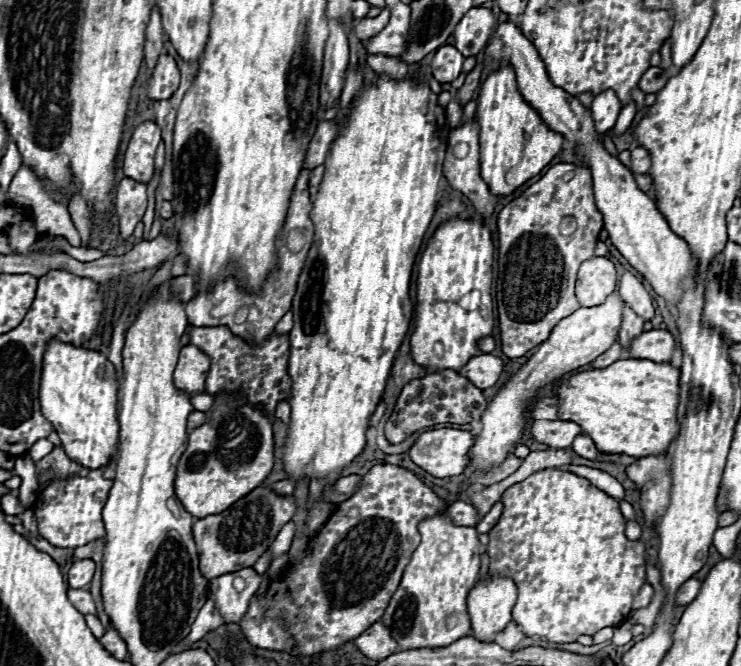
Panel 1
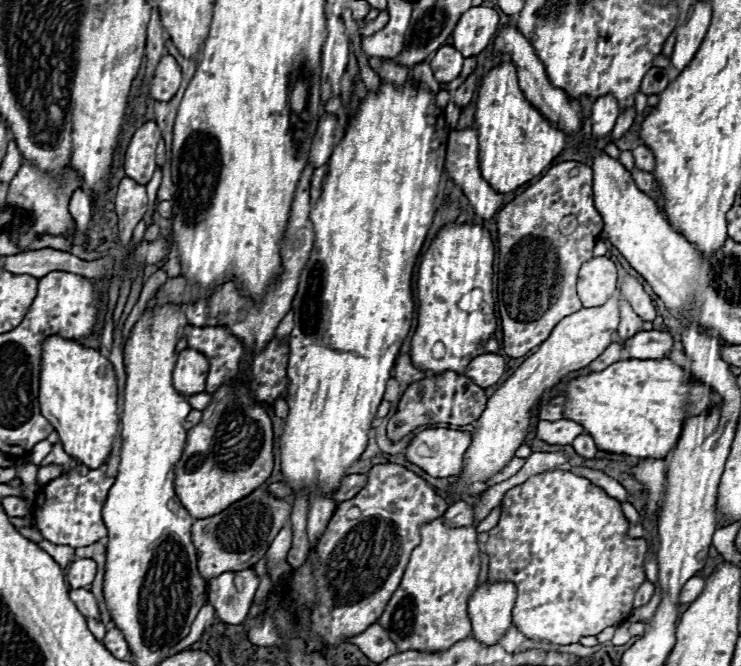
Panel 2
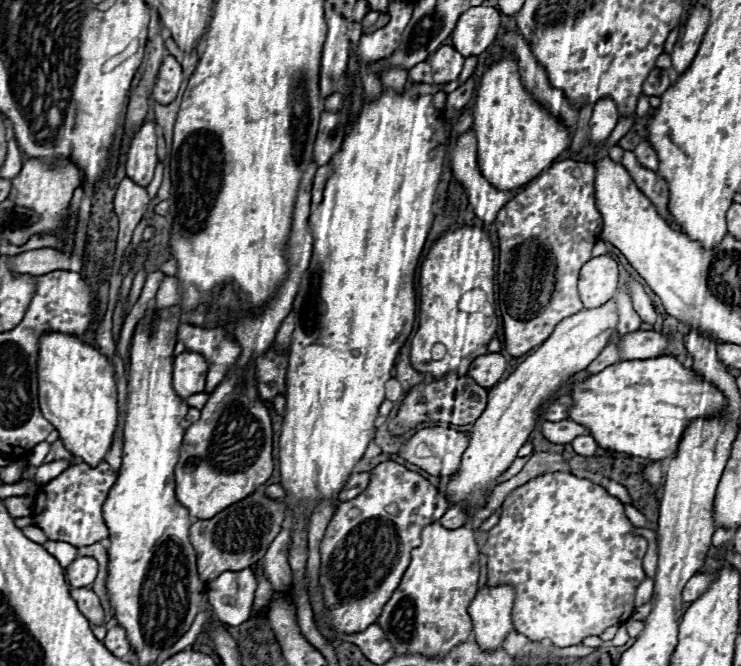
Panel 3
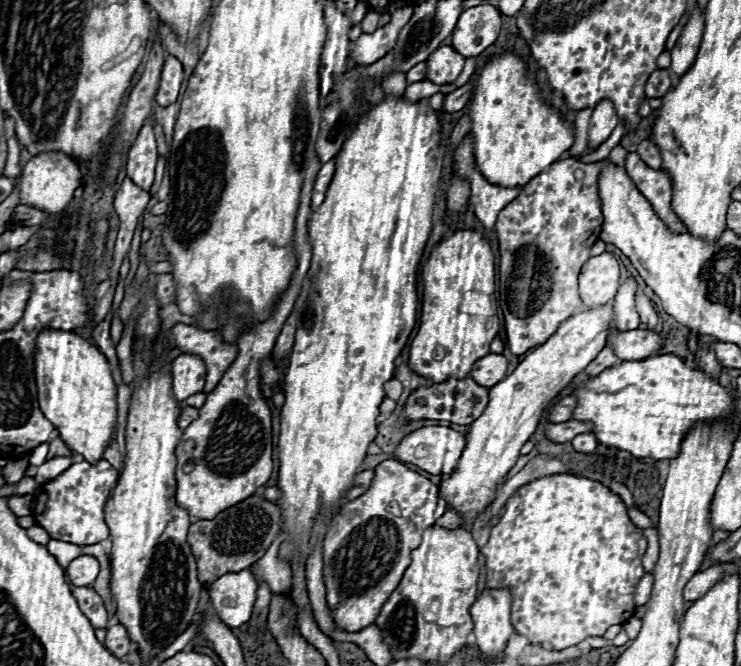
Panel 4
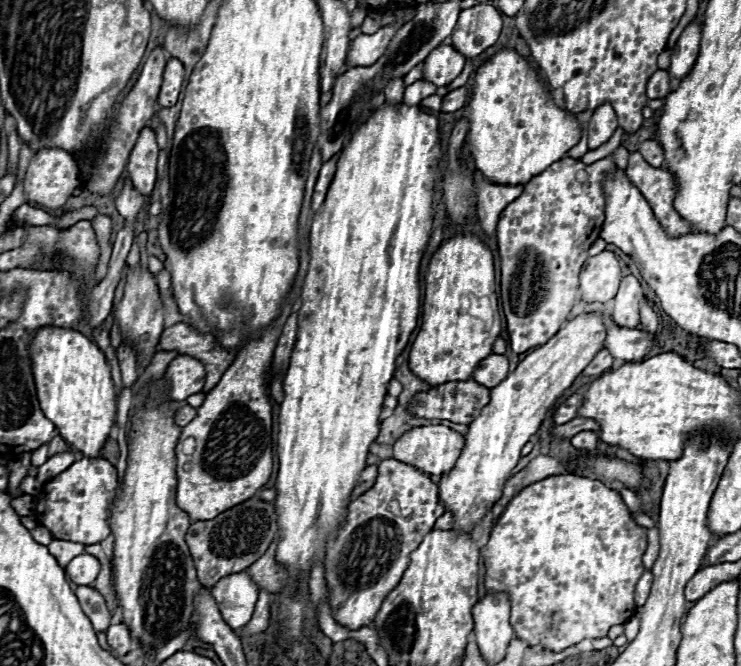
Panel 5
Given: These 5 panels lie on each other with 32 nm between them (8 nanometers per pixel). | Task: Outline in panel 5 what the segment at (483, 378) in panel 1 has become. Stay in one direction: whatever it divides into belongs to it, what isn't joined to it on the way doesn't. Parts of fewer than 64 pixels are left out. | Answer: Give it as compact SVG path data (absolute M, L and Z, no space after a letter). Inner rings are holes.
M490 354L486 360L482 360L472 374L472 378L486 388L498 386L506 376L508 376L508 358L498 354Z

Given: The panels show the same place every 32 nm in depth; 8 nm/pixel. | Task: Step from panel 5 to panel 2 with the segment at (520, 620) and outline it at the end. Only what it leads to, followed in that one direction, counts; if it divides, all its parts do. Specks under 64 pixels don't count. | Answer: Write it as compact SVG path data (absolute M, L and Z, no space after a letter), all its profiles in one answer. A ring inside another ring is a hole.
M562 470L542 472L542 474L536 474L536 476L528 478L524 484L514 486L512 490L508 490L504 500L502 500L500 522L488 532L490 538L488 538L486 546L484 546L484 552L490 556L488 582L514 582L516 584L518 598L516 598L516 606L512 610L514 626L530 640L550 640L552 644L568 646L568 644L578 644L580 638L584 638L584 636L596 636L608 626L622 624L630 616L630 612L634 610L632 600L634 600L634 594L636 594L638 586L646 580L642 564L644 564L644 556L646 556L646 550L648 550L648 544L646 544L644 538L630 538L628 536L628 526L630 526L630 522L624 518L622 506L620 506L620 502L616 498L608 496L600 486L594 486L590 480L574 476L572 472L562 472Z

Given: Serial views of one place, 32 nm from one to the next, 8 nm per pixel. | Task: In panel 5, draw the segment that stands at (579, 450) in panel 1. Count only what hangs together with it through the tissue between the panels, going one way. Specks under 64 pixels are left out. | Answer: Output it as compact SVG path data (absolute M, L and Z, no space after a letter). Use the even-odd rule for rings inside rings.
M584 430L576 436L572 436L572 446L578 450L594 450L598 444L598 434L592 430Z

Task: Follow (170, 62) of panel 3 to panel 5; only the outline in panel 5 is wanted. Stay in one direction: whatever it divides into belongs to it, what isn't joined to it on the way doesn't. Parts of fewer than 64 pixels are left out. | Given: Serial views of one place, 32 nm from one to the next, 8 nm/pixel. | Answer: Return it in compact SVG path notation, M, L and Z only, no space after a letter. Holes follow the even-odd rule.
M170 58L166 64L166 70L164 70L164 82L162 82L162 88L158 94L158 104L162 108L170 108L178 102L182 82L184 82L184 66L180 60Z

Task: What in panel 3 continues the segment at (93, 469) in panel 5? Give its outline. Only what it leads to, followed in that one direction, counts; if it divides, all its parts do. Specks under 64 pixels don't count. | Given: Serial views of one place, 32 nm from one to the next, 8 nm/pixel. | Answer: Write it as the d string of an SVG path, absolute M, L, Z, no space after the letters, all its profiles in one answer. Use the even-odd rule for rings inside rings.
M86 462L70 466L60 476L42 486L46 502L44 508L34 514L34 524L46 532L48 540L68 542L78 548L108 538L108 528L102 518L102 506L114 482L116 482L116 472L110 470L108 462L100 462L96 468L88 466Z

